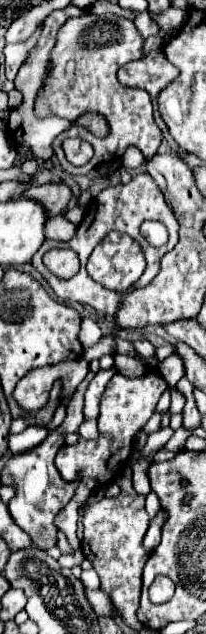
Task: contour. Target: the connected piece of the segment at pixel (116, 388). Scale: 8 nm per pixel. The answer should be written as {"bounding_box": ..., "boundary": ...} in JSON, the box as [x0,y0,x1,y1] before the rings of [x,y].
{"bounding_box":[55,370,167,550],"boundary":[[[147,370],[143,376],[139,378],[129,378],[123,374],[115,374],[101,398],[101,412],[99,412],[99,436],[95,440],[79,440],[75,445],[63,445],[63,448],[57,452],[55,458],[55,466],[59,470],[59,474],[65,480],[73,480],[75,474],[81,474],[83,482],[79,484],[75,496],[71,498],[71,504],[65,506],[59,516],[55,518],[55,524],[59,530],[63,530],[67,534],[67,540],[71,544],[73,550],[79,550],[79,538],[77,538],[77,520],[79,520],[79,512],[85,506],[89,494],[95,488],[105,486],[107,482],[111,482],[115,478],[115,474],[119,472],[119,468],[123,464],[129,462],[133,444],[135,444],[135,434],[145,426],[145,422],[151,418],[161,394],[167,390],[167,382],[161,378],[159,372],[155,370]]]}

